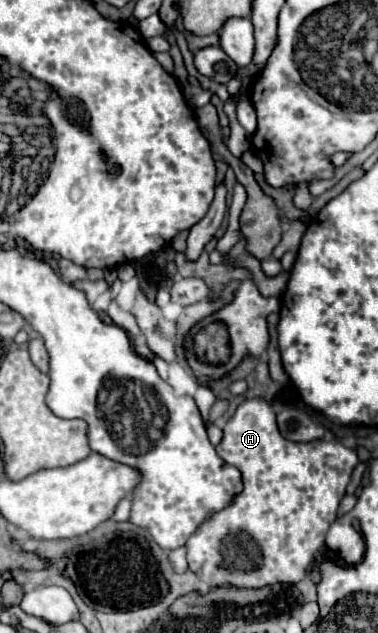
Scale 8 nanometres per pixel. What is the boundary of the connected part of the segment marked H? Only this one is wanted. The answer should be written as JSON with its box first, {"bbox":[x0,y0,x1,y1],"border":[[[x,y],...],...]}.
{"bbox":[187,399,359,587],"border":[[[263,399],[243,401],[235,415],[223,427],[223,441],[217,445],[219,457],[237,467],[243,475],[243,491],[235,501],[207,519],[187,541],[189,569],[211,587],[235,585],[235,587],[265,587],[273,583],[297,583],[307,575],[317,555],[325,549],[325,533],[337,517],[339,501],[345,495],[349,477],[359,463],[357,453],[347,449],[337,439],[333,441],[309,441],[293,443],[281,437],[275,413]]]}

